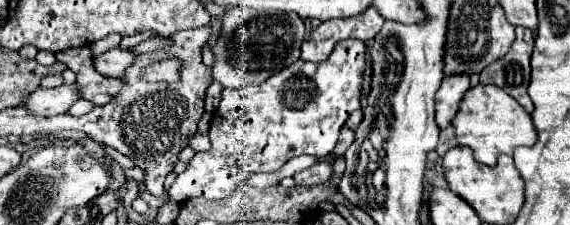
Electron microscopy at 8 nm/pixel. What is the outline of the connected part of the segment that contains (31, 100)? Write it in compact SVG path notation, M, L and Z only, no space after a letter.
M63 84L53 90L37 88L29 98L23 100L23 108L33 116L57 116L63 114L77 100L77 86Z

